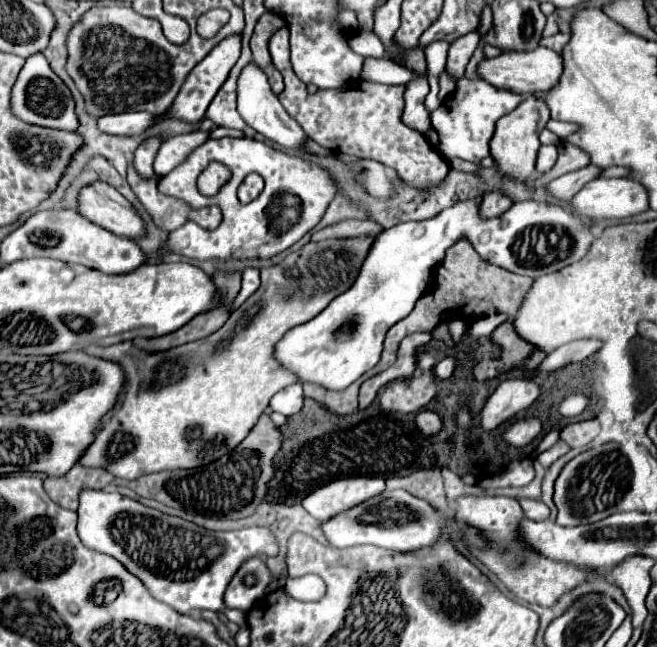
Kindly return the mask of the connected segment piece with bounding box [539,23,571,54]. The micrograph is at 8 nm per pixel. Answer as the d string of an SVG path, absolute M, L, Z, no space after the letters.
M569 23L569 33L555 33L555 35L549 35L545 37L545 28L542 33L541 39L539 41L540 46L545 46L547 48L553 49L557 53L561 54L564 46L569 42L571 37L570 23Z

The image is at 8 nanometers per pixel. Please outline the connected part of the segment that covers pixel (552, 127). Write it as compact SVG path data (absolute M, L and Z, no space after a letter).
M549 121L547 125L545 125L549 131L553 131L557 137L567 137L569 133L573 133L575 131L575 125L571 125L571 123L559 123L559 121Z

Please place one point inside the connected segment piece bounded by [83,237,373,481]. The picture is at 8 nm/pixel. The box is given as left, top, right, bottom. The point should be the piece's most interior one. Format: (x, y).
(184, 408)

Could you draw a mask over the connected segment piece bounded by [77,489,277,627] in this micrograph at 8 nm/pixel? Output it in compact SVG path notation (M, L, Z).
M81 489L77 515L77 533L83 545L115 557L157 601L167 603L177 613L187 613L191 609L223 611L227 619L239 627L245 625L245 613L225 609L223 605L227 583L245 559L257 553L265 553L267 557L277 555L277 543L265 527L247 527L227 533L209 531L145 507L129 497L113 497L105 491Z

